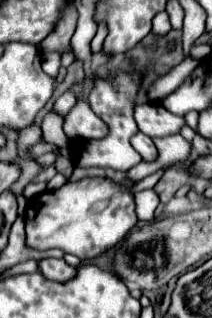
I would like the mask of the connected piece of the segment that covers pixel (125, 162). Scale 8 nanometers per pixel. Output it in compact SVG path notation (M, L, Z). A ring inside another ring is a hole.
M122 67L122 69L114 69L110 71L108 77L100 77L94 79L94 87L88 93L88 103L92 107L92 111L106 123L108 127L108 135L96 141L84 141L80 145L72 143L72 157L74 157L74 165L76 167L110 167L116 171L130 171L134 165L138 165L142 161L142 157L132 149L130 145L130 137L138 131L132 111L136 105L136 97L140 93L142 87L142 79L146 75L146 69L136 69L136 67Z

